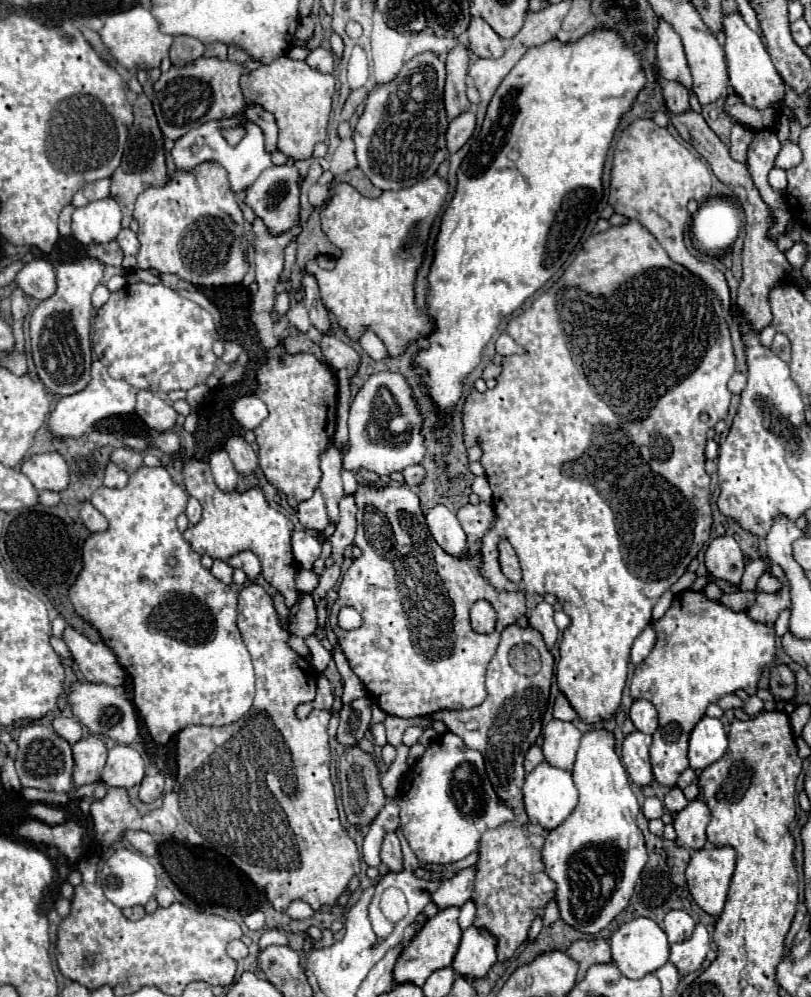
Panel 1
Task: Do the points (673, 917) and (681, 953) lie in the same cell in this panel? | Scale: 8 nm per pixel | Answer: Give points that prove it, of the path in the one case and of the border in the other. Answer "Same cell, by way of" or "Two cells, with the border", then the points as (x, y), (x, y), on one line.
Two cells, with the border (671, 944), (687, 941), (688, 939), (690, 939), (690, 937), (694, 934), (695, 928), (697, 927), (697, 922)

